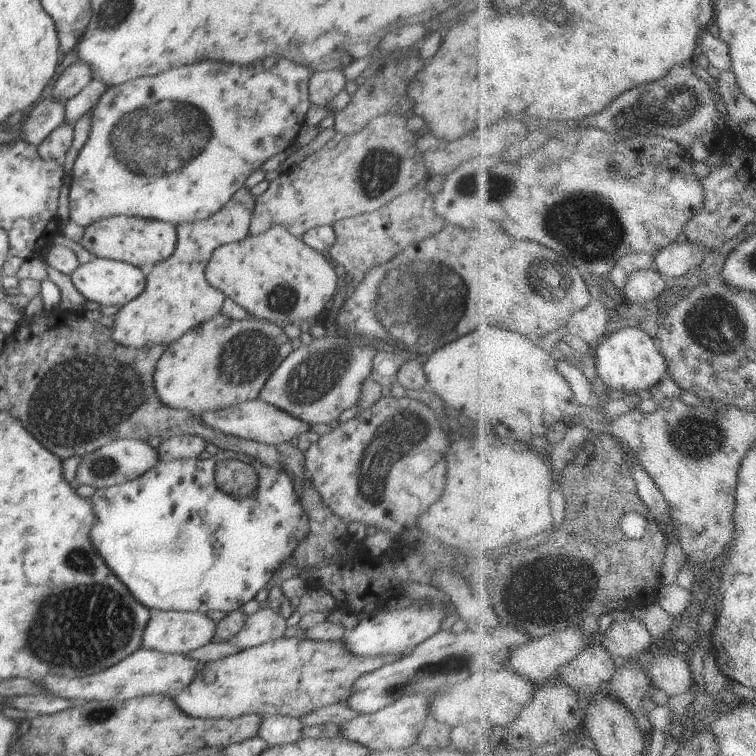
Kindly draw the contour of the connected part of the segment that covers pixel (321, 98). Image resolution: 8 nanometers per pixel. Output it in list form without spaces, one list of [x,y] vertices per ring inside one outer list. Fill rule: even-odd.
[[[330,69],[318,71],[310,78],[308,92],[310,100],[316,106],[327,107],[332,102],[347,83],[344,73],[341,69]]]

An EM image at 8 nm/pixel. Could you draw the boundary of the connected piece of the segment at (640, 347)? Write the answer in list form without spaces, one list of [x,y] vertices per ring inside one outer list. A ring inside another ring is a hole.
[[[624,327],[598,349],[598,372],[609,389],[628,393],[651,390],[669,377],[669,368],[667,356],[664,356],[659,342],[642,328]]]

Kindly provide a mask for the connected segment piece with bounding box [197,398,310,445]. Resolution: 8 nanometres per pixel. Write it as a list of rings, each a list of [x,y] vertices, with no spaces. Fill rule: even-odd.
[[[259,398],[253,401],[246,401],[230,408],[213,410],[212,412],[201,412],[197,415],[200,420],[214,428],[216,432],[224,432],[224,434],[232,434],[238,438],[248,439],[267,445],[277,445],[282,442],[289,442],[294,438],[299,438],[302,433],[310,430],[310,426],[294,416],[290,416],[288,412],[264,402]]]

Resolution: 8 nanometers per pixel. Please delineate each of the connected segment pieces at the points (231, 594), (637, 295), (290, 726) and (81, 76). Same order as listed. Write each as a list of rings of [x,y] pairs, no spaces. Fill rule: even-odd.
[[[214,456],[208,459],[184,459],[173,460],[172,462],[158,463],[154,468],[151,468],[142,474],[140,478],[126,482],[126,484],[119,484],[116,486],[97,489],[90,498],[92,502],[92,510],[96,516],[96,522],[90,530],[90,542],[96,548],[96,552],[100,554],[100,558],[108,564],[108,568],[116,574],[116,578],[128,588],[128,592],[132,592],[132,596],[150,611],[182,611],[182,612],[198,612],[206,613],[212,611],[218,612],[234,612],[241,609],[246,602],[257,598],[262,592],[263,588],[268,586],[268,582],[275,572],[279,571],[282,564],[289,558],[296,550],[303,538],[306,538],[310,530],[308,524],[308,516],[302,508],[302,496],[297,494],[294,490],[294,482],[292,474],[288,473],[287,468],[280,468],[273,470],[266,476],[260,476],[260,486],[252,486],[252,494],[258,492],[254,498],[232,498],[228,494],[224,494],[214,480]],[[254,512],[266,512],[264,518],[254,516]]]
[[[656,266],[636,271],[624,289],[626,300],[634,303],[653,301],[668,286],[669,278],[664,276]]]
[[[290,715],[265,716],[260,724],[258,737],[262,737],[268,745],[294,744],[302,738],[304,726],[298,717]]]
[[[80,61],[74,62],[60,74],[52,88],[51,96],[60,102],[66,102],[69,98],[82,92],[93,80],[92,70],[88,64]]]

